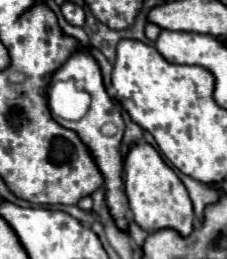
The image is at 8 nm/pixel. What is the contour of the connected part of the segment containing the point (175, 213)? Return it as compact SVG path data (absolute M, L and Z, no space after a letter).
M139 143L131 147L131 151L125 157L123 171L125 171L125 193L129 199L129 207L135 223L141 229L145 229L147 233L173 229L181 237L191 235L195 213L187 189L177 177L177 173L169 165L165 165L161 155L149 143Z

